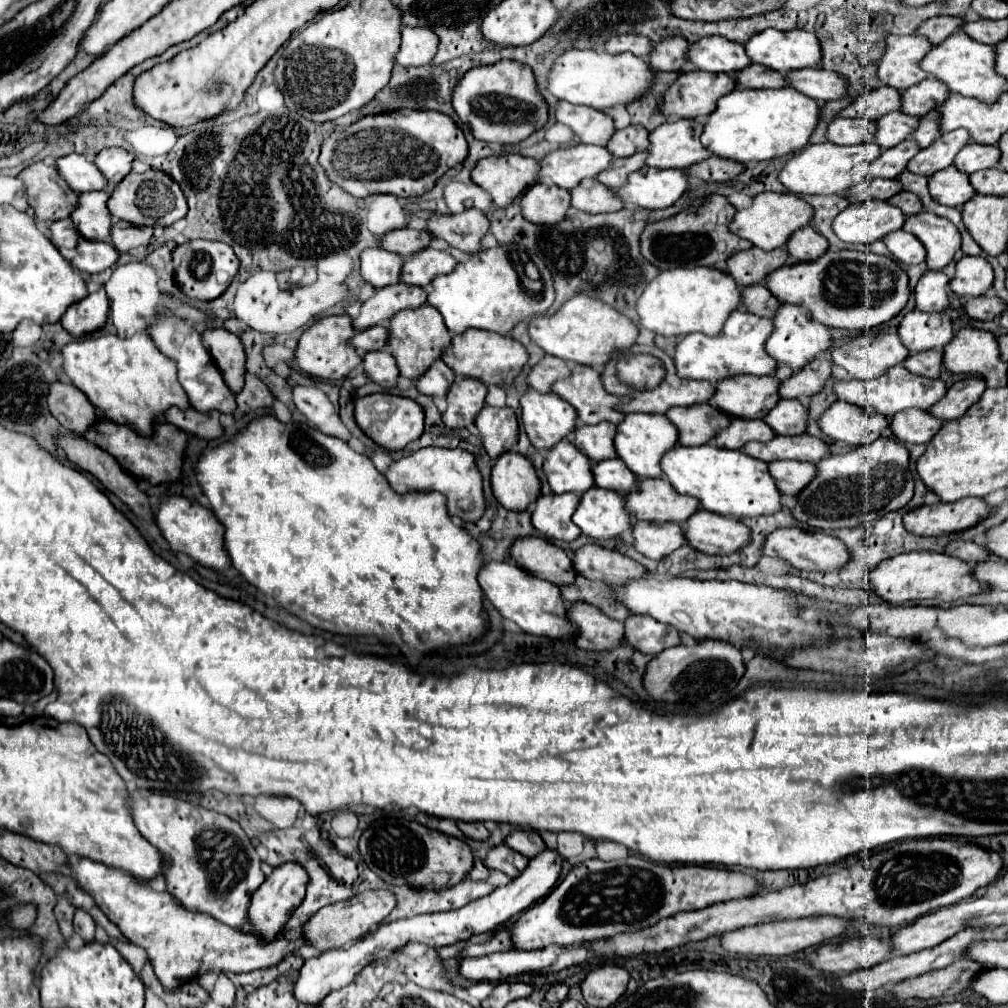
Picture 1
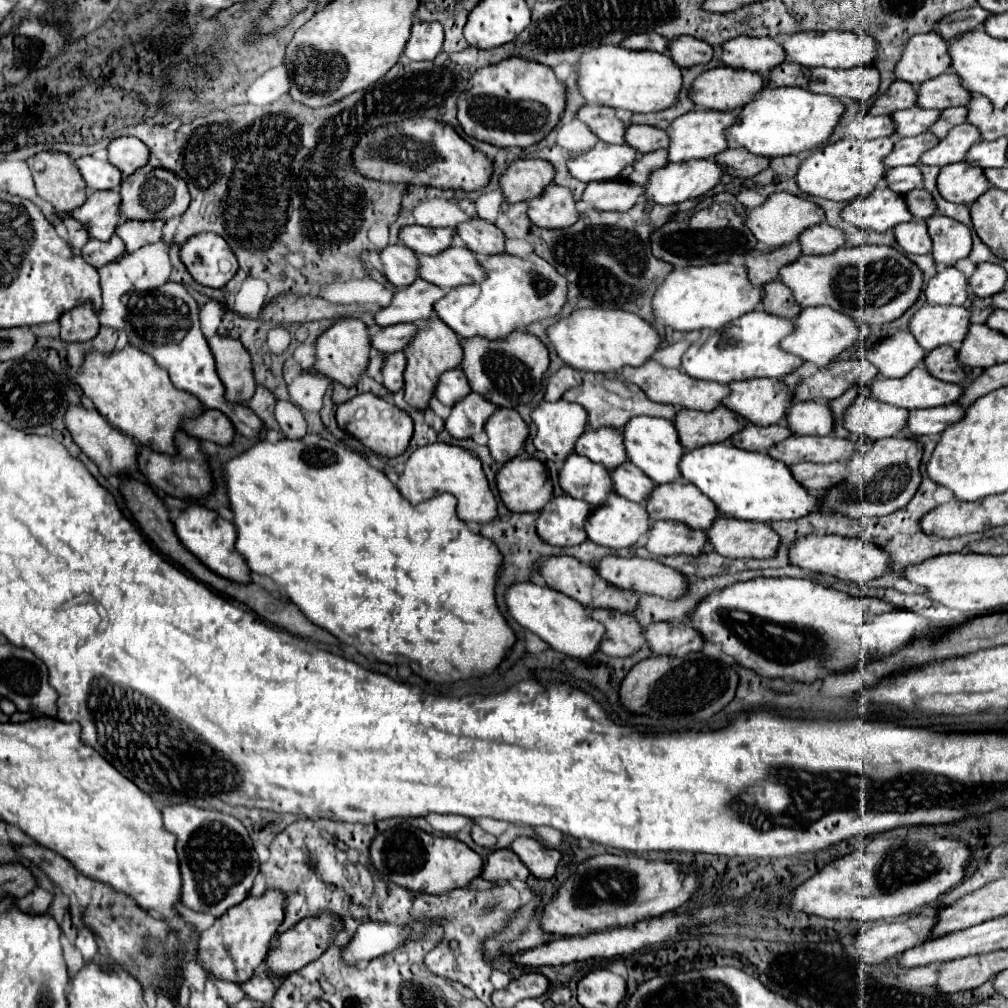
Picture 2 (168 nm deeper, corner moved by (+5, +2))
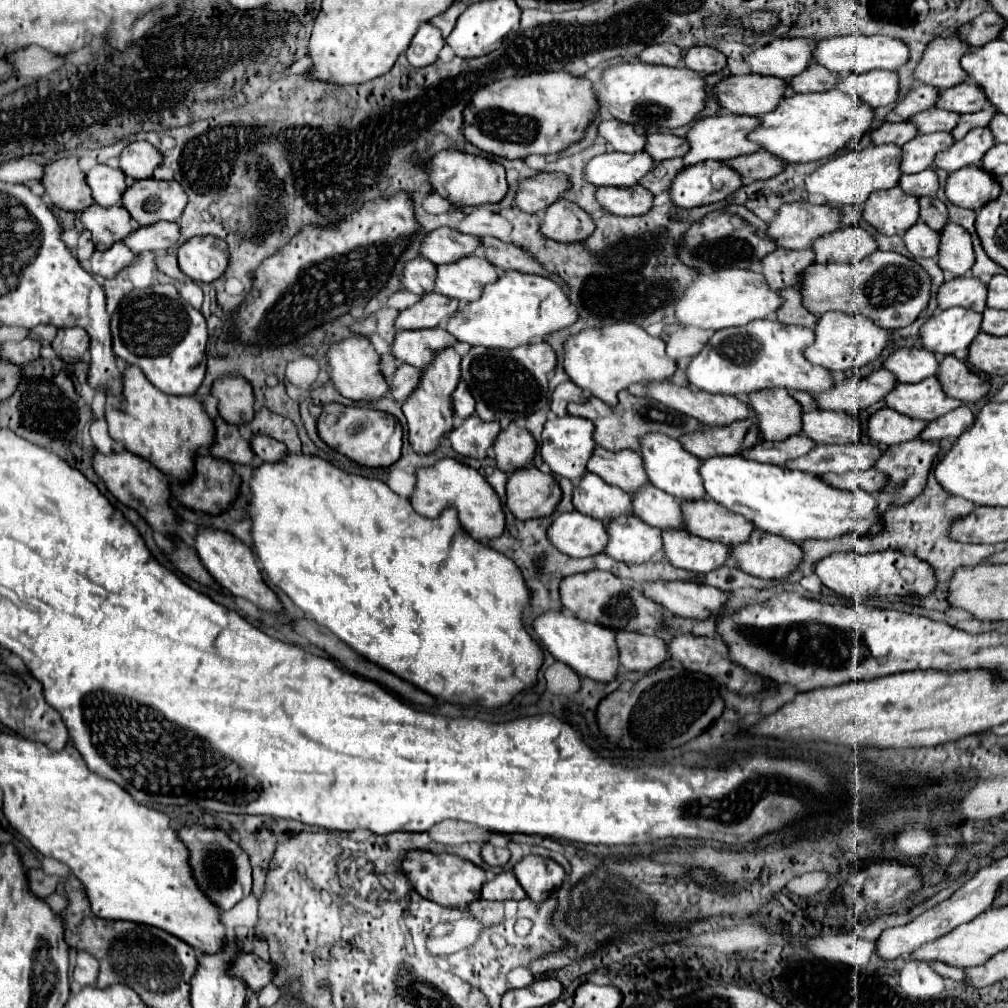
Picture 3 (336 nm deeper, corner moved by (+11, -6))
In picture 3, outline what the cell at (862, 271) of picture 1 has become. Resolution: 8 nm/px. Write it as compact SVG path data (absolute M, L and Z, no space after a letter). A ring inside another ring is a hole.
M876 250L870 256L866 256L862 262L842 262L842 264L810 264L802 276L800 276L800 286L802 286L802 304L806 306L808 312L822 316L824 312L838 310L846 314L860 314L870 318L874 324L886 330L894 328L904 328L912 324L918 314L926 308L928 298L930 298L930 278L928 274L910 258L896 254L896 252L882 252Z

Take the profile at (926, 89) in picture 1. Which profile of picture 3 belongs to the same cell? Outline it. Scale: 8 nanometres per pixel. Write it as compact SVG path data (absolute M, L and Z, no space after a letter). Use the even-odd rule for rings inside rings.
M962 82L962 84L956 84L956 86L948 88L948 90L940 90L938 102L934 106L942 108L942 110L966 114L966 112L982 110L984 104L986 104L984 92L976 84Z

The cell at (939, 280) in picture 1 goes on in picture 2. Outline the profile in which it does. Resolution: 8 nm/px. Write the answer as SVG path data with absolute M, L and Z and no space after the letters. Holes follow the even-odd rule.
M954 266L940 270L926 286L930 304L964 304L968 300L968 278Z

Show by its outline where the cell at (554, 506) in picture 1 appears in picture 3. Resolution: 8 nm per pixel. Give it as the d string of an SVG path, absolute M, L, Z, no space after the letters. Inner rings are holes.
M578 510L562 512L560 516L556 516L546 534L550 536L554 548L560 548L560 552L570 558L600 554L608 538L604 522L580 514Z

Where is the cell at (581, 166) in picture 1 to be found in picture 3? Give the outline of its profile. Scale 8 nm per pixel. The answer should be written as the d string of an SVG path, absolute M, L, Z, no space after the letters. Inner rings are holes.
M606 152L594 156L584 166L584 180L594 186L628 188L634 186L642 176L646 176L652 164L654 160L646 152L636 152L636 154Z

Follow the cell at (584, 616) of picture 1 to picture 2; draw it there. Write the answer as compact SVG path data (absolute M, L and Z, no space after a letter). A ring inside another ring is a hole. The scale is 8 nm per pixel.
M592 610L594 620L600 620L606 626L606 636L600 644L600 650L608 656L632 656L646 644L644 628L634 616L626 616L618 610Z

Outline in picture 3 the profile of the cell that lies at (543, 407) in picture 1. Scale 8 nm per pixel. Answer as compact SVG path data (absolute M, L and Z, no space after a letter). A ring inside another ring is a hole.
M554 416L548 418L542 430L542 444L540 444L540 456L542 460L550 466L552 474L570 478L570 480L578 480L584 472L586 472L586 462L594 450L594 440L592 440L592 430L594 424L590 424L590 420L586 418L578 418L578 416Z

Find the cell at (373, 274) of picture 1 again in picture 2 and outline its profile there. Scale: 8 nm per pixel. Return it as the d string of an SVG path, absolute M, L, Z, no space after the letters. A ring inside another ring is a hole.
M386 246L380 252L380 260L382 260L384 276L396 288L406 288L418 278L418 270L420 270L418 256L406 246Z

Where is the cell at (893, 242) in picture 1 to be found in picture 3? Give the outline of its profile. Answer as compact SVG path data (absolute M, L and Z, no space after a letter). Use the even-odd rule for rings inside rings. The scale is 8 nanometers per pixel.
M916 222L908 232L902 234L906 250L914 258L934 258L938 254L938 232L922 222Z

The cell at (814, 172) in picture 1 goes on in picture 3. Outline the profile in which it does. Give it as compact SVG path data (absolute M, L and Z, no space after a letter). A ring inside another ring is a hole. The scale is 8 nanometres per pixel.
M894 144L868 146L864 150L834 156L828 162L824 162L822 166L818 166L806 178L806 192L824 196L830 206L834 206L834 204L864 204L872 192L894 188L898 184L898 178L902 176L898 166L900 166L900 148L898 146L894 146Z

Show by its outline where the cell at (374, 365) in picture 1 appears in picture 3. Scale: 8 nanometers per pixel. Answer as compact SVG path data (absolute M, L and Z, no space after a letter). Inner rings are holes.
M400 364L394 372L394 376L388 380L392 398L396 402L404 402L410 396L410 392L418 386L418 380L420 380L420 370L418 368L408 366L408 364Z

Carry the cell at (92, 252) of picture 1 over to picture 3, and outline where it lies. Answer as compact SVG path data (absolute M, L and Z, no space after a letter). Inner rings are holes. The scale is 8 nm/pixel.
M118 242L104 252L96 250L90 258L90 264L92 264L94 274L100 274L104 278L114 278L132 260L134 260L134 254L130 252L130 248L126 248L124 242Z

